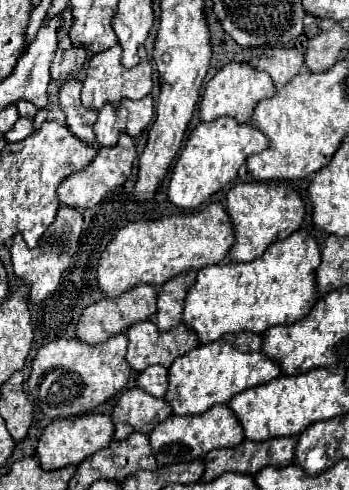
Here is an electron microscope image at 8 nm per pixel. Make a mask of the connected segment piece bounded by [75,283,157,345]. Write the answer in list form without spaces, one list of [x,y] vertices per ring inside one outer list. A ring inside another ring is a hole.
[[[139,283],[115,299],[101,299],[101,301],[89,305],[81,313],[81,319],[75,327],[75,337],[87,345],[95,345],[115,333],[123,333],[131,323],[145,321],[145,319],[149,319],[149,315],[155,313],[155,297],[157,297],[157,291],[151,285]]]

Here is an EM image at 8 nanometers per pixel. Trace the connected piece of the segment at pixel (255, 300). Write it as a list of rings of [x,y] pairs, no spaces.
[[[299,229],[285,239],[271,243],[267,247],[267,251],[253,261],[203,267],[197,273],[195,283],[189,287],[189,291],[185,295],[181,321],[189,329],[195,331],[199,343],[211,343],[229,333],[241,333],[241,331],[263,333],[265,329],[269,329],[273,325],[291,325],[291,323],[303,319],[317,301],[317,287],[315,287],[315,279],[311,275],[313,275],[315,267],[319,265],[319,261],[321,261],[321,255],[319,255],[317,241],[313,239],[313,235]]]

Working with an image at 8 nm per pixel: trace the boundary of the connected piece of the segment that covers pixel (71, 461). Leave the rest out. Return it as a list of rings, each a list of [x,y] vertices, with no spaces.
[[[87,413],[79,417],[57,419],[47,425],[39,437],[37,445],[37,459],[43,469],[61,469],[65,465],[79,465],[87,455],[107,447],[113,437],[113,421],[101,413]]]

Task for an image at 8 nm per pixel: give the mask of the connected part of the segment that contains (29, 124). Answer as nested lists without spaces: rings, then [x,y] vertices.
[[[19,117],[19,121],[13,125],[13,129],[7,131],[7,135],[5,135],[7,141],[9,141],[9,143],[15,143],[15,141],[25,139],[27,133],[33,131],[33,123],[35,123],[33,117]]]

